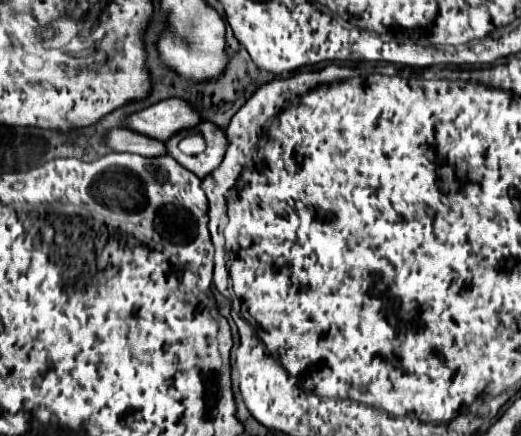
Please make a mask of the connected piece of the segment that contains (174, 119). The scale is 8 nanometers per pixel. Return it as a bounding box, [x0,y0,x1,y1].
[125,98,199,142]

